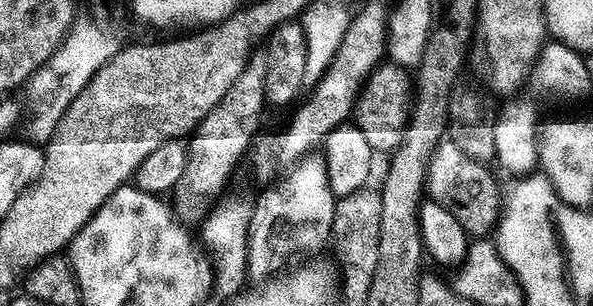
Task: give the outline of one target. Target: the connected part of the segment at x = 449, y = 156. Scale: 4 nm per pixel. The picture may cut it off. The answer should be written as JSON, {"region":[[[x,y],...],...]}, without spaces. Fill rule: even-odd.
{"region":[[[444,140],[435,147],[435,152],[431,155],[431,163],[436,162],[447,162],[447,166],[443,166],[443,174],[447,174],[447,178],[439,178],[439,166],[428,166],[426,193],[432,199],[443,198],[444,208],[463,225],[464,231],[472,239],[486,239],[496,229],[501,210],[497,198],[499,186],[495,183],[494,176],[490,174],[491,170],[486,165],[467,158],[450,140]],[[455,170],[463,174],[463,186],[455,186],[455,182],[459,182],[459,178],[451,178]]]}

